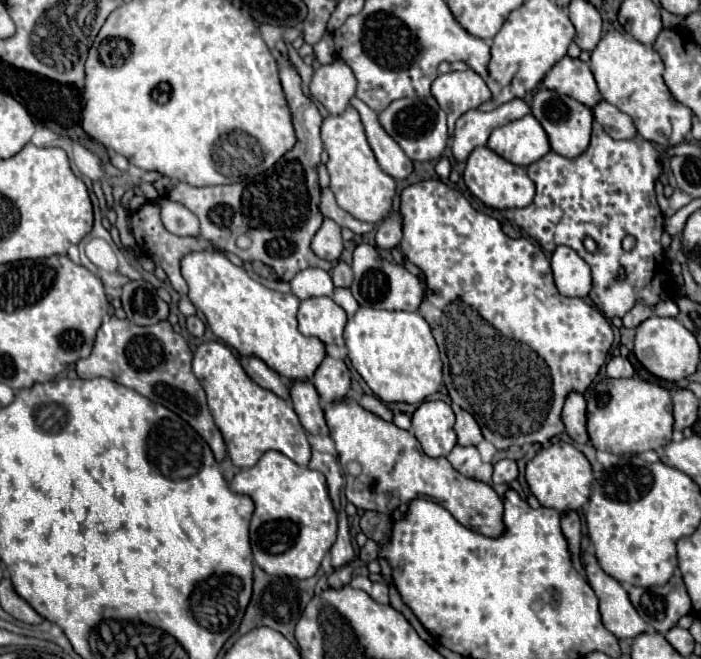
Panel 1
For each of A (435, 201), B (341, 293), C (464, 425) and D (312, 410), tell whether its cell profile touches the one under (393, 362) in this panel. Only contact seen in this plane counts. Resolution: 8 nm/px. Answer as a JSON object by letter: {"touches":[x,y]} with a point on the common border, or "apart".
{"A":{"touches":[424,319]},"B":{"touches":[354,313]},"C":"apart","D":"apart"}

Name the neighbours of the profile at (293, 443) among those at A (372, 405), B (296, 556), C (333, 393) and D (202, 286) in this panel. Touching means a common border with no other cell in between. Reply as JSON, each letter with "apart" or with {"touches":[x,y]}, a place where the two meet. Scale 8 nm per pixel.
{"A":"apart","B":{"touches":[280,452]},"C":"apart","D":{"touches":[227,345]}}

